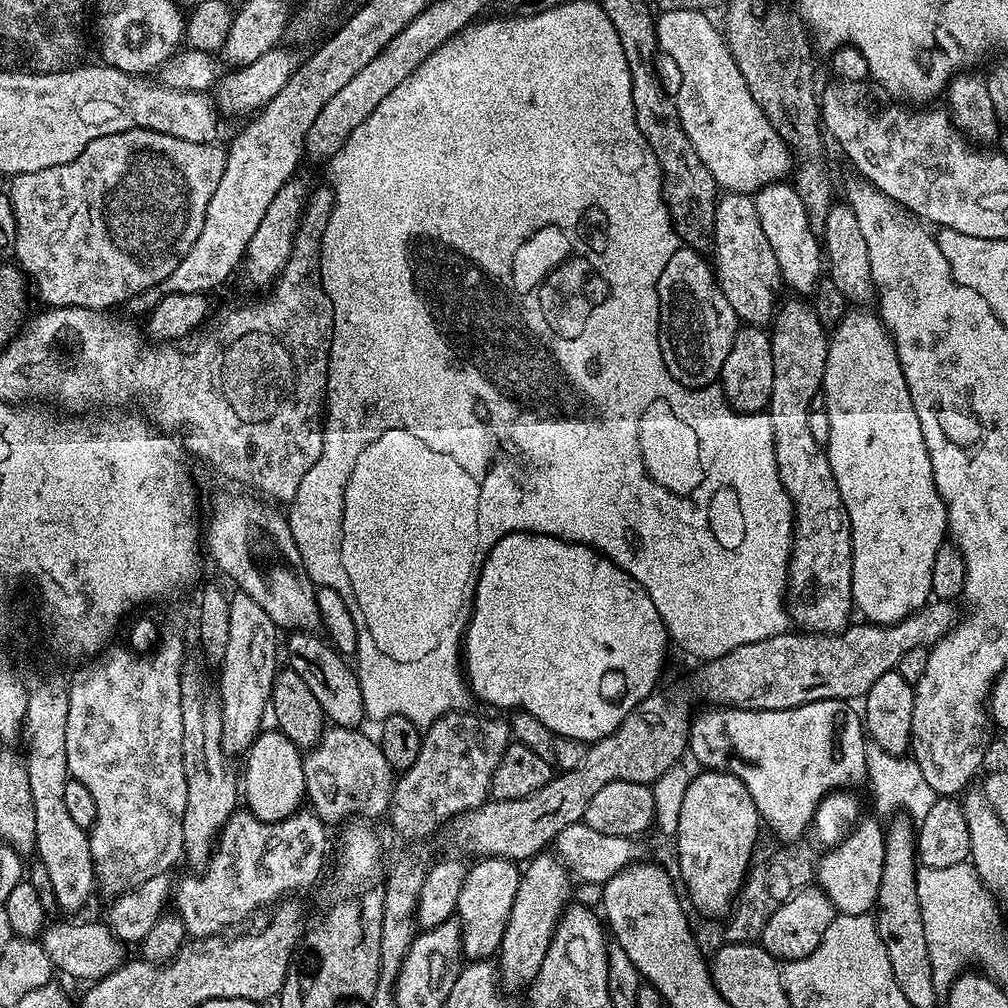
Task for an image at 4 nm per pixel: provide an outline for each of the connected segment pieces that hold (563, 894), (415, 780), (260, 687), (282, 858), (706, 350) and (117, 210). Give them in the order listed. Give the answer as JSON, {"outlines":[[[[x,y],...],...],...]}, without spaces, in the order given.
{"outlines":[[[[555,855],[533,856],[523,865],[518,894],[514,894],[514,906],[510,906],[510,922],[506,922],[506,934],[502,934],[498,953],[498,976],[505,989],[523,989],[536,979],[542,958],[546,958],[546,950],[550,950],[560,915],[569,907],[568,895],[572,892],[572,884],[573,877]]],[[[457,710],[435,720],[423,733],[423,738],[422,750],[414,766],[395,777],[386,813],[386,820],[404,840],[424,840],[434,835],[443,824],[445,827],[455,816],[482,806],[489,799],[494,770],[512,740],[512,729],[507,719],[495,720],[492,716],[475,716],[472,710]]],[[[239,590],[230,596],[230,638],[224,660],[218,665],[218,691],[222,706],[222,746],[229,754],[247,753],[263,729],[262,714],[272,699],[276,664],[276,623],[250,598]]],[[[237,810],[237,811],[233,812],[232,817],[230,817],[228,819],[228,821],[226,821],[224,823],[224,828],[223,828],[223,830],[221,830],[220,835],[217,839],[216,846],[215,846],[215,849],[214,849],[213,854],[212,854],[212,859],[208,861],[208,867],[205,868],[204,871],[199,873],[199,874],[187,874],[188,876],[182,877],[181,880],[178,880],[178,883],[175,885],[175,888],[174,888],[174,908],[175,908],[175,911],[180,913],[180,917],[182,918],[182,922],[186,926],[186,930],[188,931],[189,937],[199,938],[202,936],[218,936],[218,935],[221,935],[221,933],[223,933],[225,930],[232,930],[232,929],[224,929],[224,928],[232,928],[235,926],[235,924],[240,924],[243,922],[243,920],[250,919],[251,916],[254,915],[255,912],[259,910],[259,908],[265,908],[265,910],[271,909],[273,907],[273,905],[275,905],[277,902],[283,901],[285,898],[291,897],[291,896],[288,896],[291,894],[291,892],[300,892],[303,890],[303,888],[310,887],[311,884],[314,883],[315,880],[319,878],[320,871],[322,871],[324,868],[324,855],[326,855],[328,852],[328,832],[330,832],[329,825],[325,824],[324,821],[321,820],[320,817],[317,816],[316,813],[311,811],[311,810],[299,810],[295,813],[293,813],[292,816],[286,817],[285,820],[276,821],[273,824],[268,824],[265,821],[260,821],[258,818],[252,816],[252,814],[247,810]]],[[[677,246],[660,271],[656,289],[660,299],[662,367],[685,390],[704,390],[715,385],[742,321],[734,314],[734,306],[726,302],[709,257],[693,248]]],[[[135,128],[134,130],[126,130],[118,134],[106,134],[102,138],[94,138],[94,142],[90,142],[90,146],[86,146],[86,150],[82,150],[82,154],[78,154],[78,158],[74,158],[74,162],[66,162],[62,166],[50,166],[46,170],[34,170],[26,174],[18,174],[11,177],[12,184],[6,189],[8,201],[12,203],[14,210],[14,220],[16,222],[16,250],[14,253],[15,263],[18,265],[25,277],[36,287],[36,292],[40,295],[41,305],[49,308],[70,308],[80,306],[82,308],[99,308],[101,310],[112,310],[115,304],[131,301],[133,296],[142,294],[146,290],[150,290],[154,285],[167,280],[170,274],[174,274],[174,270],[178,266],[178,262],[182,262],[182,258],[186,258],[186,254],[190,254],[190,246],[194,246],[194,242],[198,242],[198,234],[202,234],[202,222],[206,222],[206,208],[210,206],[210,198],[214,194],[214,190],[218,190],[218,181],[221,180],[226,166],[226,152],[223,147],[219,148],[219,143],[209,142],[207,144],[199,144],[198,142],[186,142],[186,138],[174,138],[170,134],[162,134],[154,130],[142,130]]]]}

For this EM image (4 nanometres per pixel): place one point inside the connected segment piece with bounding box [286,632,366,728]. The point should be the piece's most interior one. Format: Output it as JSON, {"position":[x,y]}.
{"position":[333,681]}

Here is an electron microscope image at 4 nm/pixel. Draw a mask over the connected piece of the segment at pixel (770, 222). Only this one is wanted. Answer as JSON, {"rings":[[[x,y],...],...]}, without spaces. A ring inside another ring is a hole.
{"rings":[[[772,181],[753,197],[762,230],[773,247],[781,281],[800,296],[811,295],[822,278],[822,244],[810,229],[805,203],[798,197],[795,185],[787,181]]]}

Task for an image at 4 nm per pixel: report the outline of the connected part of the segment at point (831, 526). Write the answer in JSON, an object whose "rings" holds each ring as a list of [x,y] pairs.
{"rings":[[[792,298],[779,305],[776,315],[770,325],[772,338],[772,357],[774,358],[774,390],[770,394],[770,402],[766,409],[770,418],[770,426],[774,426],[774,458],[778,466],[778,476],[786,494],[790,494],[792,507],[794,509],[794,527],[792,529],[792,556],[788,559],[788,591],[786,593],[786,607],[791,620],[797,629],[813,634],[831,634],[842,632],[849,627],[854,616],[854,605],[852,603],[852,523],[848,517],[846,506],[842,502],[842,494],[838,490],[838,482],[834,478],[834,470],[830,470],[828,453],[825,445],[814,442],[814,434],[810,430],[810,406],[816,396],[821,395],[824,386],[824,371],[826,370],[826,354],[828,353],[829,333],[824,323],[818,318],[818,314],[812,309],[811,303],[804,298]]]}

